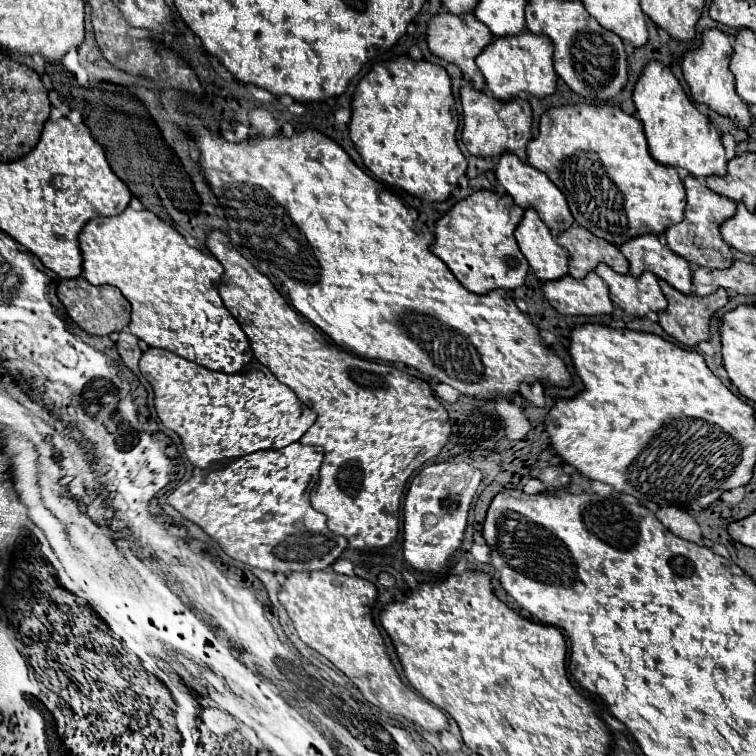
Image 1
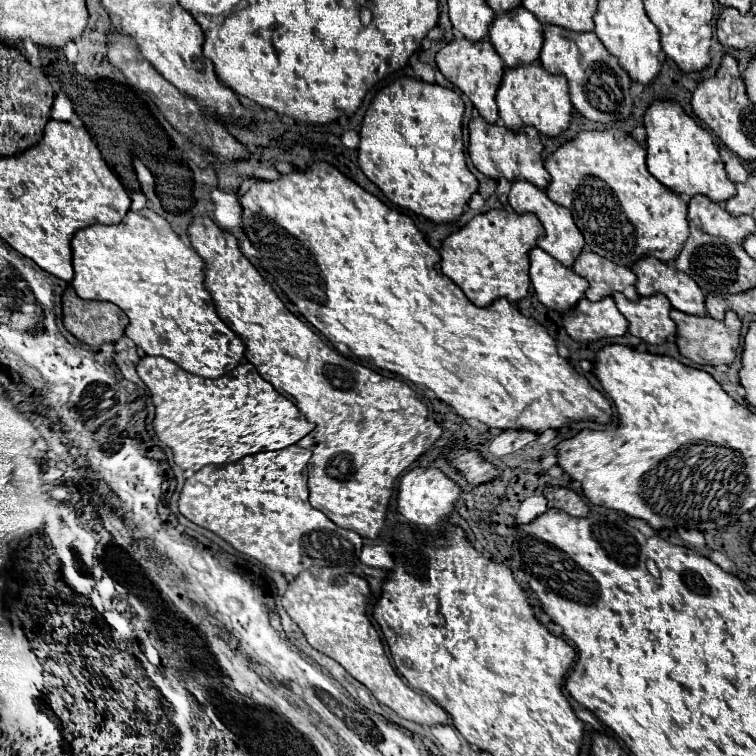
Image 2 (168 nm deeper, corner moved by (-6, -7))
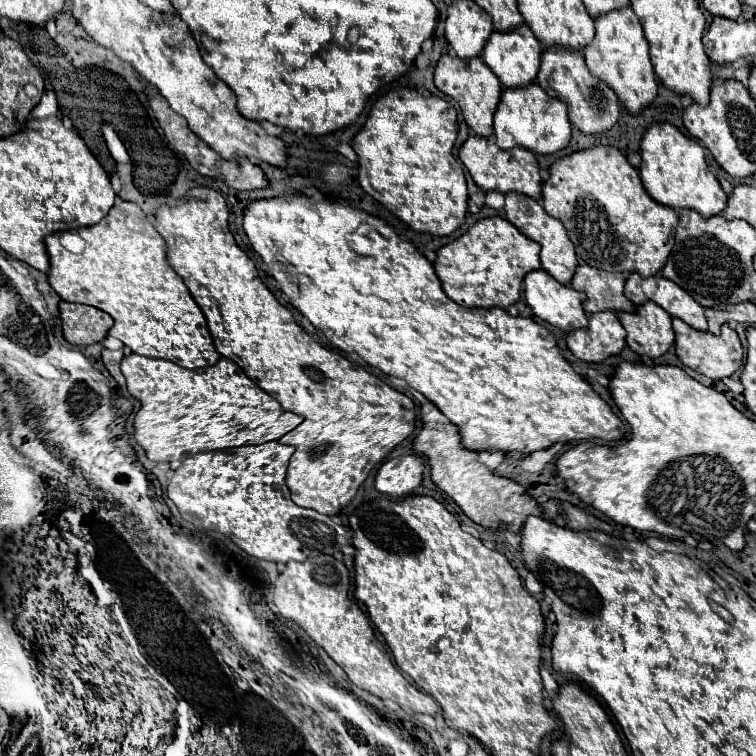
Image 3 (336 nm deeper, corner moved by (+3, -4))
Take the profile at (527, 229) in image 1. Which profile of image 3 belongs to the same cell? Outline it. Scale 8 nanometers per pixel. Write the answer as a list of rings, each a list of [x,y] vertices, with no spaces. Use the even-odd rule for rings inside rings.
[[[531,271],[525,277],[525,297],[531,311],[553,327],[565,333],[587,327],[587,315],[583,311],[583,293],[573,287],[559,285],[549,273]]]

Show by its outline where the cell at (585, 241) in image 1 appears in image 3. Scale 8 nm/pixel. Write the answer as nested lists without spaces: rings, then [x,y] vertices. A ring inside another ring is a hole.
[[[589,265],[577,267],[573,275],[571,287],[577,291],[583,291],[587,295],[587,301],[583,303],[583,309],[587,315],[599,313],[599,311],[625,311],[635,313],[635,305],[627,301],[623,295],[625,275],[623,273],[607,273],[593,269]]]

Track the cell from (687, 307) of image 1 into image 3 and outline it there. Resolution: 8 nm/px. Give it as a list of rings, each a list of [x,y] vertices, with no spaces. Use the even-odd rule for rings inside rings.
[[[673,319],[673,331],[675,331],[675,353],[681,359],[681,363],[685,367],[691,367],[693,371],[713,379],[713,381],[721,381],[725,377],[731,377],[743,363],[741,341],[729,325],[723,325],[721,335],[715,337],[713,333],[703,333],[703,331],[691,329],[687,323]]]

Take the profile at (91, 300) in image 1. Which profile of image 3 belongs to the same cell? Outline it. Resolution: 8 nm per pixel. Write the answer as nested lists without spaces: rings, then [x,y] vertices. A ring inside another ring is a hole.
[[[59,303],[63,337],[71,345],[91,345],[107,337],[107,331],[113,327],[113,319],[101,309],[79,305],[79,303]]]

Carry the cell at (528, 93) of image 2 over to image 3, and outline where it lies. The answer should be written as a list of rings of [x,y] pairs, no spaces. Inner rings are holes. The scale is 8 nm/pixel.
[[[531,85],[531,89],[503,89],[501,103],[495,111],[495,143],[499,149],[523,147],[531,153],[553,155],[565,149],[571,141],[571,123],[567,119],[567,107],[563,101],[549,97],[539,89],[539,85]]]

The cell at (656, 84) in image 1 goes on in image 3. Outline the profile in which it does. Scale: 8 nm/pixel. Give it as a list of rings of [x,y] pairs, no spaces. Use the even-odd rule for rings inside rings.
[[[653,125],[647,129],[641,141],[641,181],[649,197],[671,209],[691,209],[701,217],[713,217],[725,211],[727,195],[723,193],[719,181],[709,171],[705,161],[705,149],[691,137],[685,137],[679,129],[671,125]]]

